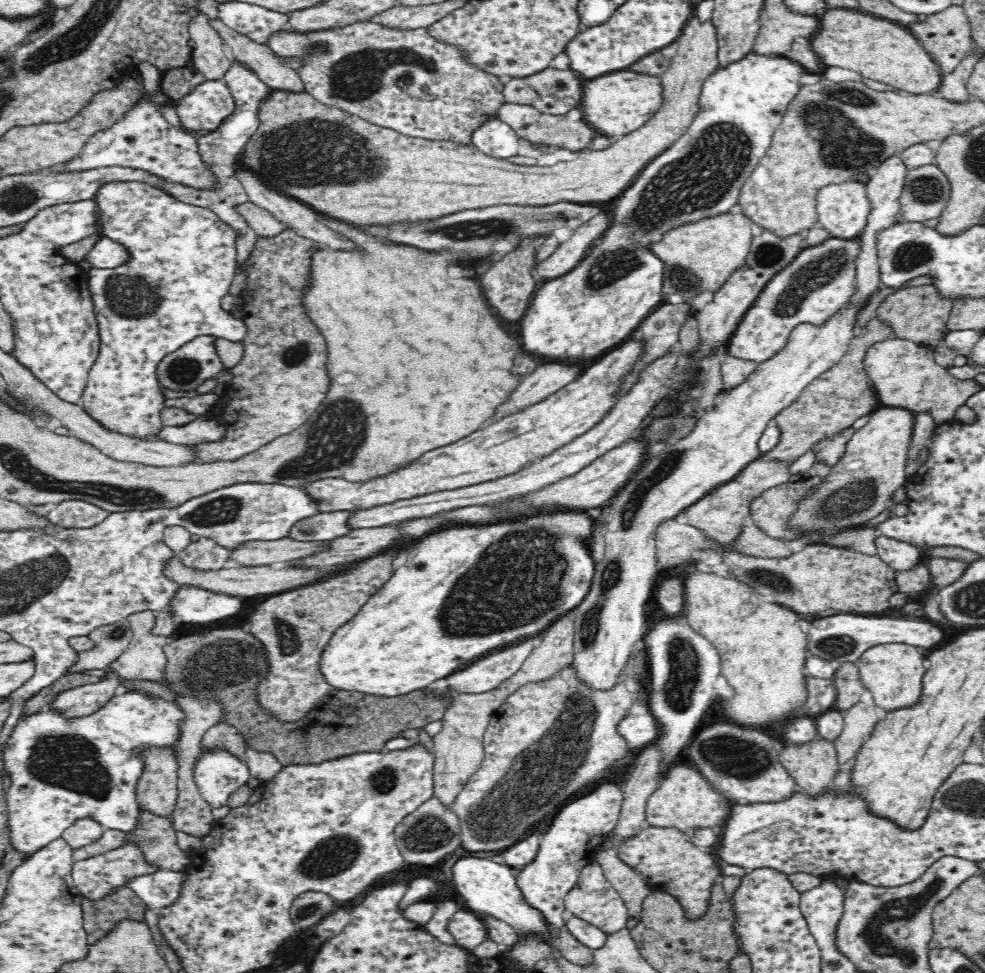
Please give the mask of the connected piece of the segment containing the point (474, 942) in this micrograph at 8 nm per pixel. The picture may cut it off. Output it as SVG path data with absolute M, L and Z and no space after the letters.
M472 910L456 912L449 920L448 930L456 938L457 944L470 951L488 939L486 923L481 915Z

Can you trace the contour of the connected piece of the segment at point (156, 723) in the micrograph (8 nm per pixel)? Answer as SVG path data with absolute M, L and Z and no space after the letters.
M126 692L122 696L116 696L112 702L105 704L97 713L90 716L80 717L77 719L66 719L62 715L58 715L52 709L42 710L32 716L27 716L24 720L18 721L18 724L12 731L11 738L8 740L6 749L4 750L5 770L10 772L11 784L8 792L5 794L7 798L6 810L8 813L8 824L10 844L14 849L24 853L32 854L46 846L49 842L60 838L68 826L72 826L78 818L91 816L97 820L104 829L113 829L126 832L134 832L139 823L139 814L141 813L138 803L136 802L136 782L142 774L142 761L140 752L144 751L146 746L168 746L168 744L176 744L178 740L178 730L180 724L184 722L184 711L174 703L165 702L159 697L153 695L145 695L140 692Z

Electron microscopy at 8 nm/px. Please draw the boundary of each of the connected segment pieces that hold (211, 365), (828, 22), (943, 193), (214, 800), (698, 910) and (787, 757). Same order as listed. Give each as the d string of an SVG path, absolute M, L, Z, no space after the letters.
M198 336L179 350L165 356L157 368L157 379L161 386L170 390L193 391L207 378L215 377L220 370L225 368L216 351L215 340L214 336Z
M830 9L819 18L820 32L812 36L812 48L829 66L841 66L867 80L888 84L910 95L933 94L942 84L939 64L927 53L918 39L902 24L862 10Z
M936 164L910 169L899 196L898 221L924 222L939 218L950 198L948 177Z
M228 751L200 752L193 775L202 798L212 808L228 805L230 794L251 782L246 763Z
M644 828L636 838L624 841L617 848L617 855L649 878L656 891L664 891L681 903L684 917L698 921L707 913L713 886L721 883L723 863L718 858L698 848L686 833L672 828Z
M824 738L779 748L780 762L798 788L811 797L828 792L828 786L840 772L838 753L832 741Z

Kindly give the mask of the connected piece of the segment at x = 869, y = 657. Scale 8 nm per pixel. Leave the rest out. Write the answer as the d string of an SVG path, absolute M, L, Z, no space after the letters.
M881 644L866 650L855 662L865 689L872 693L875 706L887 712L917 705L922 698L926 653L907 644Z

